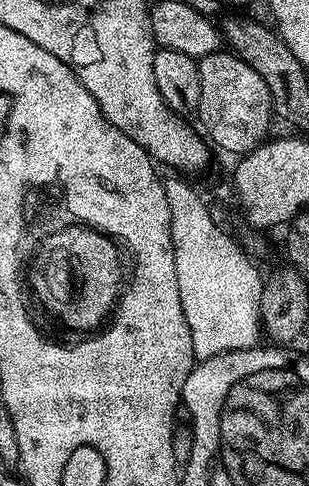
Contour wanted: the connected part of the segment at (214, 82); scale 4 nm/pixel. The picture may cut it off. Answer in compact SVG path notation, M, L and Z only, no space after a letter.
M230 51L210 53L198 58L197 64L201 85L197 118L203 124L206 140L214 148L216 145L234 155L249 153L263 144L268 136L267 128L273 122L271 96L269 87L265 87L265 79Z

